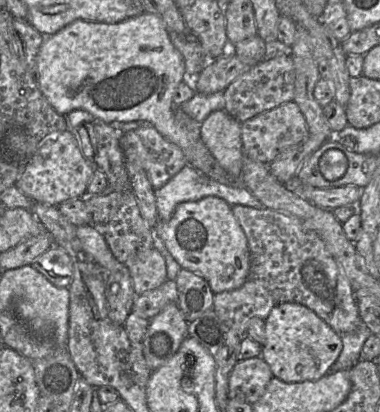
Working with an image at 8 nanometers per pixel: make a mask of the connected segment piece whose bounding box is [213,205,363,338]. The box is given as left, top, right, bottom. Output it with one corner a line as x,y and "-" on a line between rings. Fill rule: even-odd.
233,205
232,212
248,241
250,268
242,287
214,295
213,308
225,325
244,338
252,318
265,320
276,305
297,303
315,312
339,335
359,327
363,321
353,289
316,232
304,229
292,213
267,207

